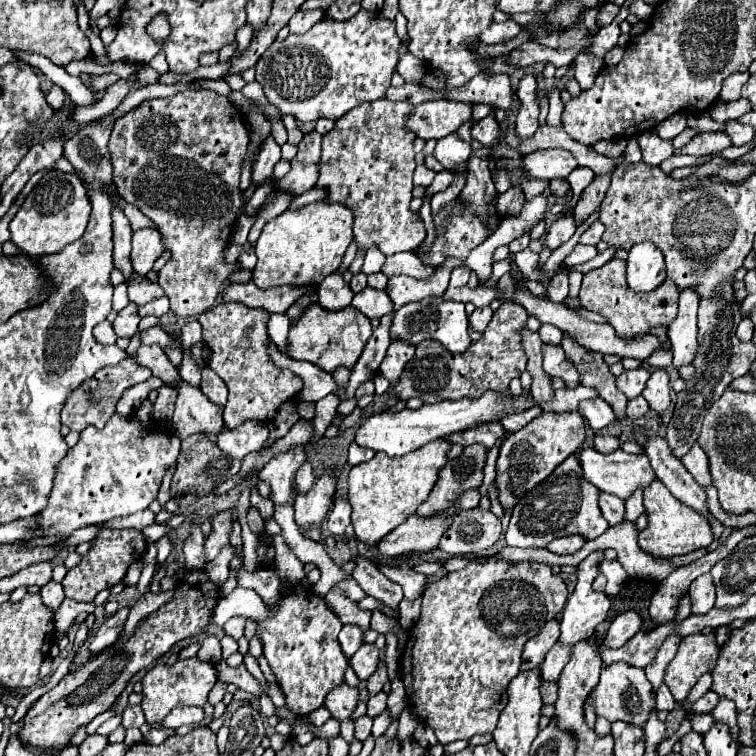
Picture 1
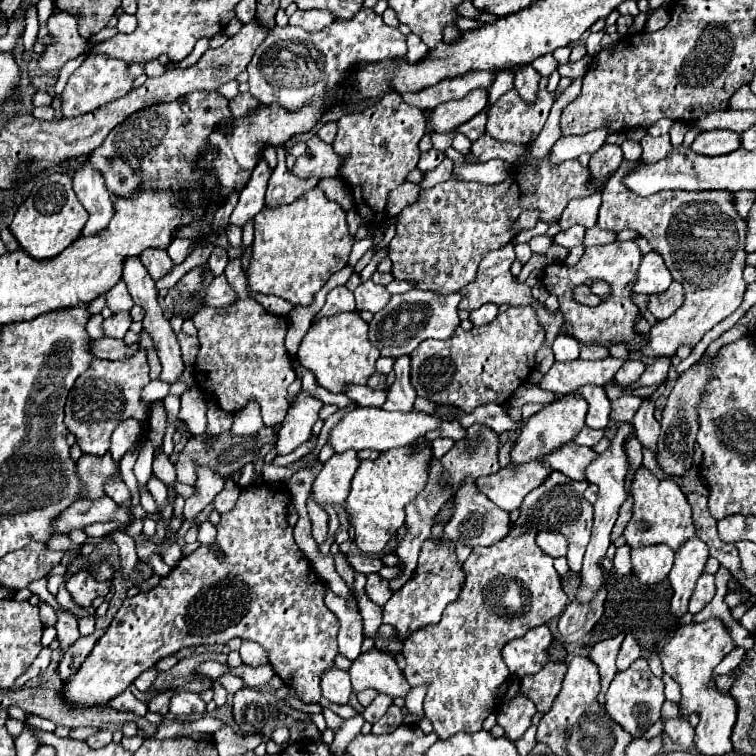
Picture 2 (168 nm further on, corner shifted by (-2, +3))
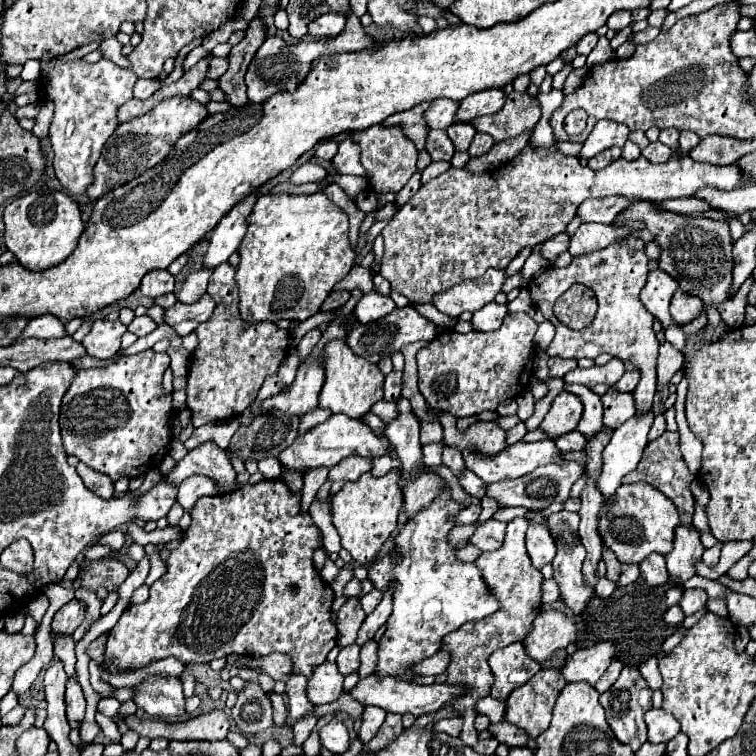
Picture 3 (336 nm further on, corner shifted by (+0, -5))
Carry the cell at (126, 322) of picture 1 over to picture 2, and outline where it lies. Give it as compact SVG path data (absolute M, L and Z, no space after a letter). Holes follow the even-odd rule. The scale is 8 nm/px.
M117 312L117 314L113 314L111 318L107 318L107 320L103 322L103 332L105 332L105 336L109 336L109 338L121 340L121 338L125 336L125 332L129 330L129 326L131 326L131 316L129 316L129 312Z

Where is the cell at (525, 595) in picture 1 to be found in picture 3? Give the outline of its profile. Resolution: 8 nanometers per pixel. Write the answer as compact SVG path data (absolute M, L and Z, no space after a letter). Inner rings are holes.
M521 516L521 518L515 518L507 524L507 534L505 534L505 544L495 550L495 552L483 552L477 560L475 560L475 566L479 568L487 588L491 590L491 594L499 600L501 608L483 618L483 620L477 620L477 622L467 622L465 626L461 626L459 630L447 634L441 642L441 648L439 650L445 650L449 652L449 666L447 666L447 680L445 684L449 686L461 686L463 692L455 698L451 698L443 708L451 708L451 710L457 710L459 712L459 718L463 720L463 728L459 732L459 738L463 740L463 744L471 746L473 750L481 752L481 754L493 754L495 748L499 746L499 742L495 738L487 738L487 740L481 740L479 738L479 732L475 730L475 718L479 716L479 712L475 710L475 704L477 700L485 698L491 694L491 686L495 682L493 678L493 672L487 664L487 658L511 644L511 642L519 642L523 640L531 628L533 628L533 620L535 616L541 612L541 606L543 606L543 574L539 570L535 570L535 566L531 564L531 558L527 558L527 550L525 550L525 532L527 532L527 518Z

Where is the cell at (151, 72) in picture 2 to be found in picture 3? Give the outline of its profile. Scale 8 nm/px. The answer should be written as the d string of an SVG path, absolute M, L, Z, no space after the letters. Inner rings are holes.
M202 46L194 48L189 54L186 56L183 64L184 71L187 71L191 67L193 67L201 58L205 58L205 56L208 56L210 52L207 52L205 48Z

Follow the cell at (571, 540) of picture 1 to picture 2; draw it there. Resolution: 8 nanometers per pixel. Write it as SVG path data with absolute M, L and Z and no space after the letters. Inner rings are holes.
M539 532L535 542L551 558L559 558L567 554L567 540L557 532Z

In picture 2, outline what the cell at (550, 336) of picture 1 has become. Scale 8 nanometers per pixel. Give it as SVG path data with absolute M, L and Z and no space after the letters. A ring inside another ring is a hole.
M559 334L553 342L553 354L555 354L557 362L577 360L579 358L579 342L565 336L565 334Z

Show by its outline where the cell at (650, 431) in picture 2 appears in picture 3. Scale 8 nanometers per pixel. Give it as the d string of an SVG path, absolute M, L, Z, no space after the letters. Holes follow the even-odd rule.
M629 236L629 238L623 238L621 242L615 242L603 250L575 256L567 268L549 266L539 276L535 276L529 284L533 304L557 328L555 338L553 338L551 346L547 348L549 356L563 356L563 358L579 360L579 358L597 358L599 354L611 354L625 362L637 364L637 368L641 372L641 380L633 392L633 398L635 398L639 416L647 414L653 406L653 396L655 396L655 388L657 388L655 366L657 366L657 348L659 348L659 342L653 332L653 316L645 310L645 306L639 300L639 292L645 286L647 272L649 272L649 268L647 268L649 258L645 256L643 246L645 246L645 242L641 238ZM573 284L583 284L583 286L591 288L599 302L595 320L581 330L573 330L573 328L561 324L553 314L553 302L565 290L569 290L569 286L573 286Z

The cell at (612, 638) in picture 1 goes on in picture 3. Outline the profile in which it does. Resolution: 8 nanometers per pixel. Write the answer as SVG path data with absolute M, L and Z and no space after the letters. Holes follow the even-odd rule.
M601 642L585 650L575 650L567 658L561 672L567 682L587 682L595 686L595 682L603 676L603 672L611 664L613 656L615 646L611 646L611 642Z

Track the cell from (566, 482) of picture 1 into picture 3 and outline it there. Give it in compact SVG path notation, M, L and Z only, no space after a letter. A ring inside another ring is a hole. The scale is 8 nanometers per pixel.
M529 510L529 512L531 512L529 524L545 524L549 528L551 536L555 538L557 552L551 563L553 578L559 582L561 598L565 600L565 604L579 614L593 594L593 590L589 586L585 586L583 576L581 576L581 564L583 564L587 552L585 552L585 546L581 542L581 536L579 536L579 514L577 512L567 512L567 510L559 510L559 512L553 512L549 516L543 516L541 510Z

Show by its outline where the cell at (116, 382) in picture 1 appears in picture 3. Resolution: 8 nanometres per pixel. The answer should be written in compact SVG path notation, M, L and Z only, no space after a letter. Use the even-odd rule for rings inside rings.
M145 350L145 352L139 352L139 354L133 354L133 356L121 356L115 364L111 366L105 366L105 368L89 368L89 370L79 370L79 376L75 378L75 382L69 386L67 394L63 396L63 404L61 404L61 436L63 436L63 446L67 450L67 454L73 454L77 456L81 462L85 462L89 468L101 472L101 474L107 474L111 476L111 480L119 480L121 476L125 478L135 478L135 476L141 476L141 474L147 474L149 470L157 468L159 462L163 460L163 456L167 454L169 450L169 442L171 442L171 436L169 436L169 426L167 426L167 416L171 414L173 406L171 406L171 396L165 396L163 394L163 386L161 386L161 380L163 380L163 372L169 368L169 356L163 352L163 354L157 354L153 350Z

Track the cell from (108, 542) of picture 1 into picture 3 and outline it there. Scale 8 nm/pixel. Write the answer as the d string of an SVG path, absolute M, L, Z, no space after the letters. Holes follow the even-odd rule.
M73 598L55 614L51 622L51 630L55 634L73 634L75 628L85 620L85 602Z

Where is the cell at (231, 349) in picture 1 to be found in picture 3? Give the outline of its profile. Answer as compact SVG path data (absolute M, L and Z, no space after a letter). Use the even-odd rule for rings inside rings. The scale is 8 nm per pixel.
M229 262L215 268L207 294L217 306L213 316L195 330L199 336L199 346L193 352L191 370L187 376L187 408L193 412L195 428L241 416L241 412L257 396L265 378L277 374L289 348L289 330L283 330L273 322L245 322L239 316L235 266Z

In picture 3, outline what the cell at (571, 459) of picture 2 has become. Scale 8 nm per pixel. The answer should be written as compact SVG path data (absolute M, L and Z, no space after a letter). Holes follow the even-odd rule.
M539 440L539 442L517 442L497 454L495 458L479 458L477 454L463 454L467 468L473 470L485 484L497 482L499 478L519 478L533 472L545 464L561 464L563 452L555 446L553 440Z

